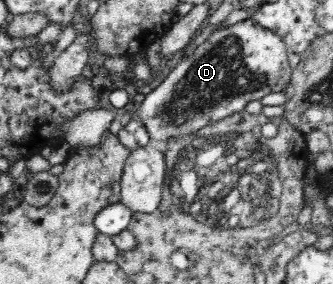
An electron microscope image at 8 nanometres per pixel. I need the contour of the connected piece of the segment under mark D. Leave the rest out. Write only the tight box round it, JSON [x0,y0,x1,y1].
[137,19,292,151]

